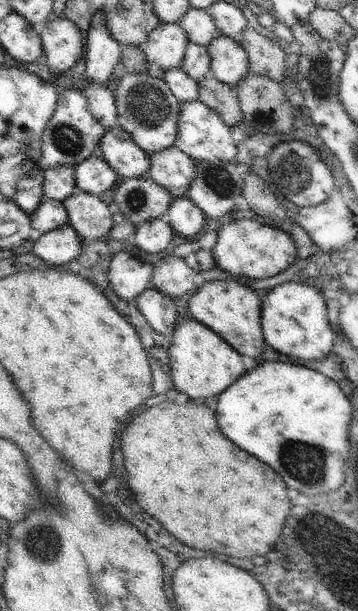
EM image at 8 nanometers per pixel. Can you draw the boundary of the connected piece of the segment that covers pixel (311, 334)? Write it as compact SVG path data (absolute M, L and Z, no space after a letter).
M304 281L282 282L266 293L261 307L262 332L268 346L302 360L322 360L328 356L336 333L330 326L325 298L316 286Z

